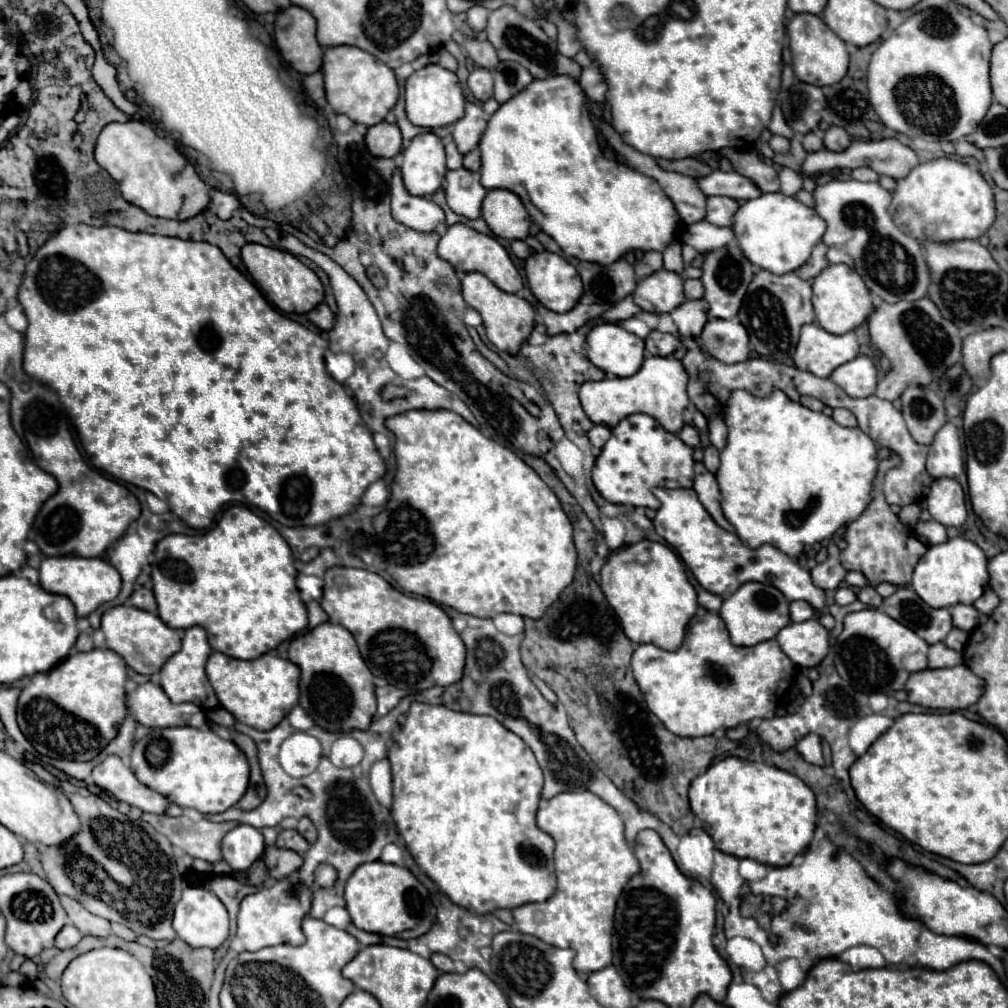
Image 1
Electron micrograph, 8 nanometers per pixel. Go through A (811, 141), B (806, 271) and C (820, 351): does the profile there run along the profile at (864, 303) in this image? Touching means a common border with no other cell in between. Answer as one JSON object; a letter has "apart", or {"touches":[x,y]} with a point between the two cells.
{"A":"apart","B":{"touches":[820,272]},"C":{"touches":[832,332]}}

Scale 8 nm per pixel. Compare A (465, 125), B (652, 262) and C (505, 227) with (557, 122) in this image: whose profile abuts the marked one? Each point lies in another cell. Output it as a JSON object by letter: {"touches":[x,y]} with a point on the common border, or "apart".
{"A":{"touches":[483,131]},"B":{"touches":[650,250]},"C":{"touches":[502,188]}}

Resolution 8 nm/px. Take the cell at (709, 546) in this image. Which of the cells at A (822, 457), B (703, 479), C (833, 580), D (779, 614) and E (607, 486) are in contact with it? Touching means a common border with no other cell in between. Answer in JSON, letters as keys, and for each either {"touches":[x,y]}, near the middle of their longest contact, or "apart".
{"A":{"touches":[764,544]},"B":{"touches":[709,513]},"C":{"touches":[813,582]},"D":{"touches":[760,582]},"E":{"touches":[669,488]}}

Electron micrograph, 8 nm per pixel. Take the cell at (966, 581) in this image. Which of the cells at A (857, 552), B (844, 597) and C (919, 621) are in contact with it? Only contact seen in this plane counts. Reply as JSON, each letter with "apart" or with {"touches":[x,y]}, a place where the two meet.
{"A":{"touches":[917,563]},"B":"apart","C":{"touches":[923,600]}}

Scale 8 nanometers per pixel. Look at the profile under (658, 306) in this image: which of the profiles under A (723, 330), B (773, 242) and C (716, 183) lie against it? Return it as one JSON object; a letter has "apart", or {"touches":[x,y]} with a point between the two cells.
{"A":"apart","B":"apart","C":"apart"}

